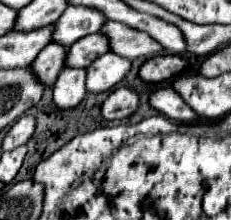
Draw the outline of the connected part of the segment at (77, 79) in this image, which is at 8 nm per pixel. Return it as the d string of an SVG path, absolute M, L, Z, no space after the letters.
M64 68L58 74L58 80L54 84L54 104L62 110L78 106L86 94L84 78L86 78L84 70L66 70Z

